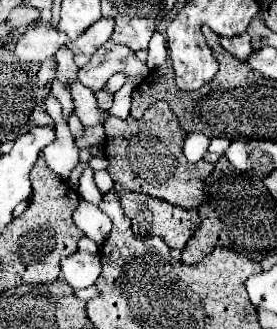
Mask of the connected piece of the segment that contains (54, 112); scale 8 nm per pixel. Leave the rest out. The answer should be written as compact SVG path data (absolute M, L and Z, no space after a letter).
M51 93L45 100L45 111L55 121L57 139L43 151L43 159L53 173L57 173L61 179L69 179L71 171L79 163L79 149L73 145L73 135L61 113L61 105Z

